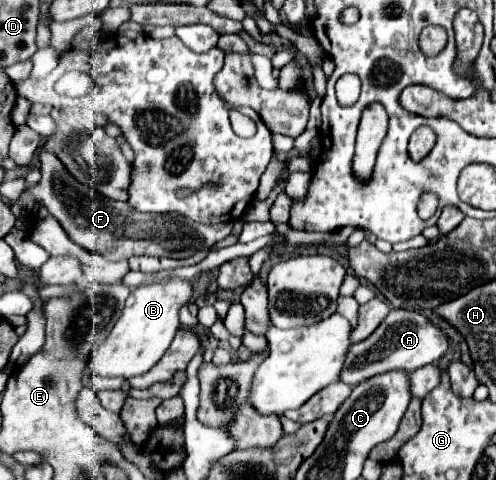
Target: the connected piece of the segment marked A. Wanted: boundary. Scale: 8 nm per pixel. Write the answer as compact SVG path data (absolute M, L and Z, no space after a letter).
M393 309L371 337L351 347L341 381L349 385L357 385L359 381L365 381L367 377L373 377L391 369L415 371L427 363L439 361L445 355L447 347L449 347L449 339L445 331L437 327L435 323L431 323L425 315L415 313L415 311Z

